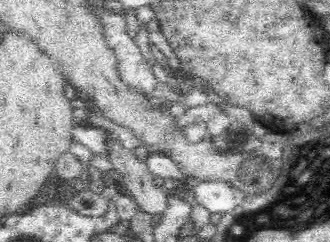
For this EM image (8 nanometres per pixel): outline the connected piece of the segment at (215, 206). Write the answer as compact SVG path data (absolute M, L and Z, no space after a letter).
M203 180L192 188L199 206L204 206L210 214L224 214L236 208L247 195L225 180Z

